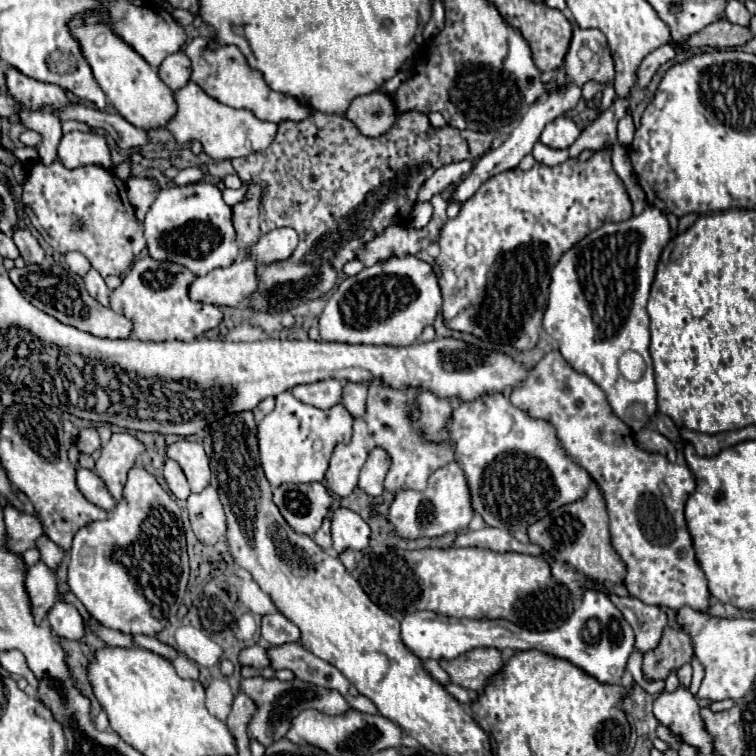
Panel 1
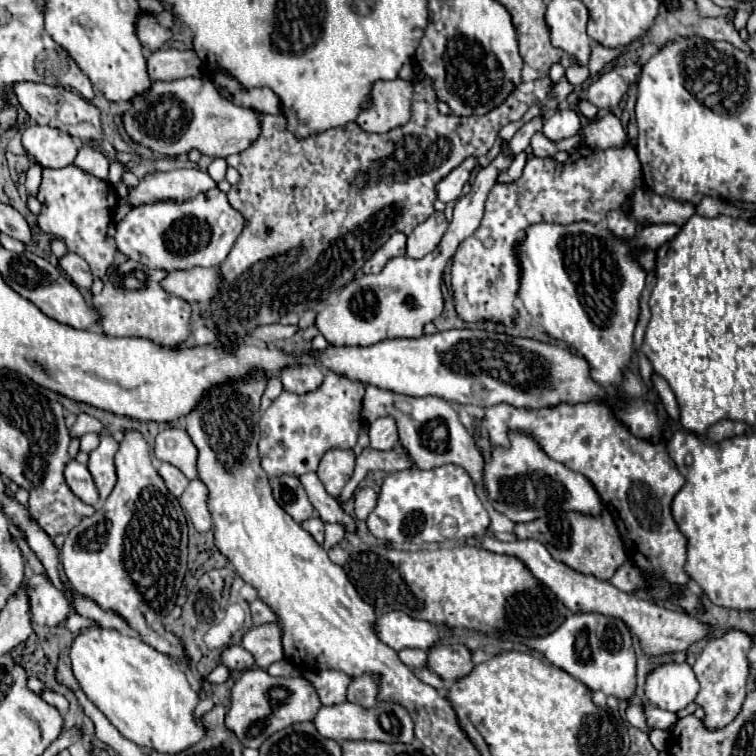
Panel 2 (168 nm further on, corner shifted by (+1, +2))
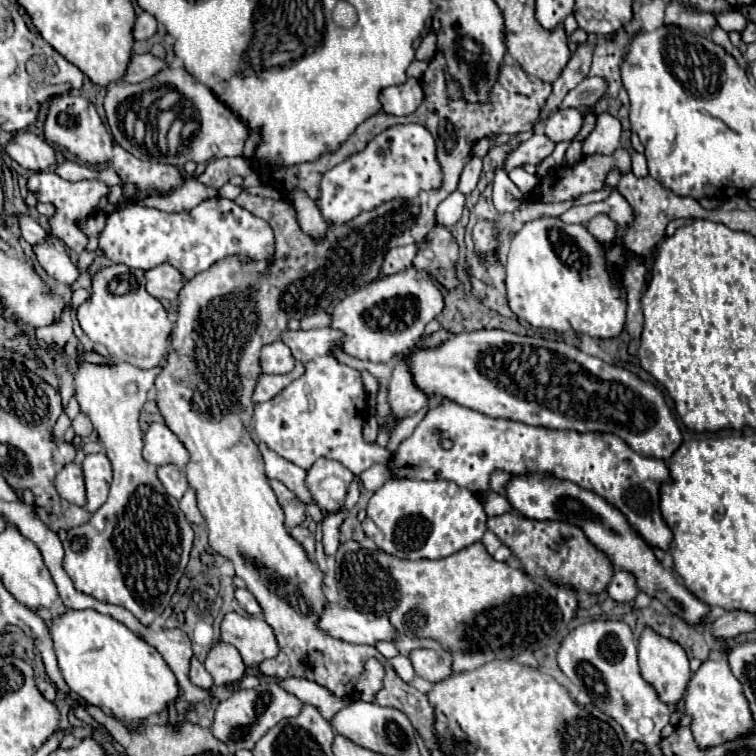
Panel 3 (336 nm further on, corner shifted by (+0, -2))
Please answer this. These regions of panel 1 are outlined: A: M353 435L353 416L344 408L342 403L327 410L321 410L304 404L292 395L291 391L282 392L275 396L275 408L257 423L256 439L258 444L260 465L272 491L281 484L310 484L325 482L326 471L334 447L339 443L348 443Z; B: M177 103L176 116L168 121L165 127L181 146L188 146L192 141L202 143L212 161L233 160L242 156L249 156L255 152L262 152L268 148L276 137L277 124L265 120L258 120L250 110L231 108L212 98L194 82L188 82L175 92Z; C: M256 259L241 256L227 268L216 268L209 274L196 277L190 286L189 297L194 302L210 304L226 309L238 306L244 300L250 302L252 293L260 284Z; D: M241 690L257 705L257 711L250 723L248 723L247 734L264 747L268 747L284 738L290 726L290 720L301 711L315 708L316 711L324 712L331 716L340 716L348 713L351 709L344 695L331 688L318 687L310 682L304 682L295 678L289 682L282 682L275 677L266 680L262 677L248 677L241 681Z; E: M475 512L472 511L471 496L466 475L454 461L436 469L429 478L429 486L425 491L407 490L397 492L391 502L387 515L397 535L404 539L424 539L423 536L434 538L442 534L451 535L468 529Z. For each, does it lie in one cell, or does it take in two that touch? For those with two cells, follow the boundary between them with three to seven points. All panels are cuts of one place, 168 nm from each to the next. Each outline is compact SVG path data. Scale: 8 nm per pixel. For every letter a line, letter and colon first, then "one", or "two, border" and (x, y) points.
A: one
B: one
C: one
D: one
E: one

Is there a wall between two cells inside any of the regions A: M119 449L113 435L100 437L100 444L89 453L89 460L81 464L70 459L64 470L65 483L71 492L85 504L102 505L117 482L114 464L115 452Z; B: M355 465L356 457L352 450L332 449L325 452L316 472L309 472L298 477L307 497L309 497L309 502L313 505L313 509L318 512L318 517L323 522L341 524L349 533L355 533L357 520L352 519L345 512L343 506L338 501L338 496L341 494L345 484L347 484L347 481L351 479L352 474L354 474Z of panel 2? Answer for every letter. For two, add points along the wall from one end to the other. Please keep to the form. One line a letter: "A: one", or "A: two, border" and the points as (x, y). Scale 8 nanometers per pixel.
A: two, border (86, 464), (98, 494), (98, 505)
B: two, border (316, 472), (316, 476), (324, 488), (337, 498)

